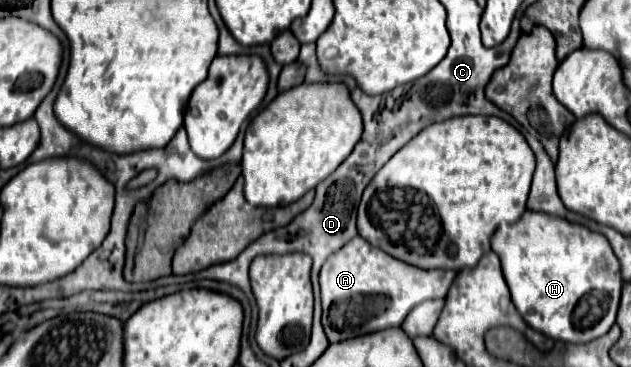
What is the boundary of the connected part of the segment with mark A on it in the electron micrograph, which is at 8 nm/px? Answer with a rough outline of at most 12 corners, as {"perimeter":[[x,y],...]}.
{"perimeter":[[355,236],[319,272],[333,344],[397,328],[445,298],[421,270]]}

